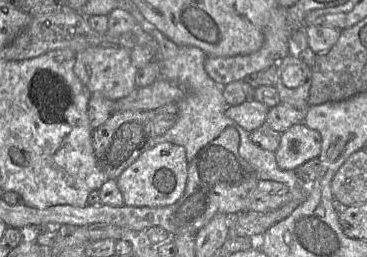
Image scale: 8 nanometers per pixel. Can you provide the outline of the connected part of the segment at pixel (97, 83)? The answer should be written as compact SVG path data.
M91 47L76 54L74 73L91 94L99 93L111 101L130 95L135 89L138 69L130 59L130 50L124 47Z

